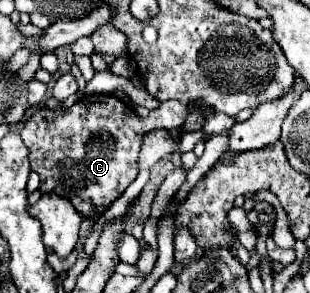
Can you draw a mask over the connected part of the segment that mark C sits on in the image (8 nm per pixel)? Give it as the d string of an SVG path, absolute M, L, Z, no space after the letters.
M83 95L73 107L67 109L37 109L23 123L21 139L29 149L29 163L41 177L41 191L55 191L59 195L69 195L75 209L89 217L93 211L107 211L109 205L135 181L137 177L137 155L141 149L141 139L153 129L172 130L183 126L189 114L188 107L177 100L162 102L159 108L150 111L147 117L139 118L137 113L125 105L117 95Z

